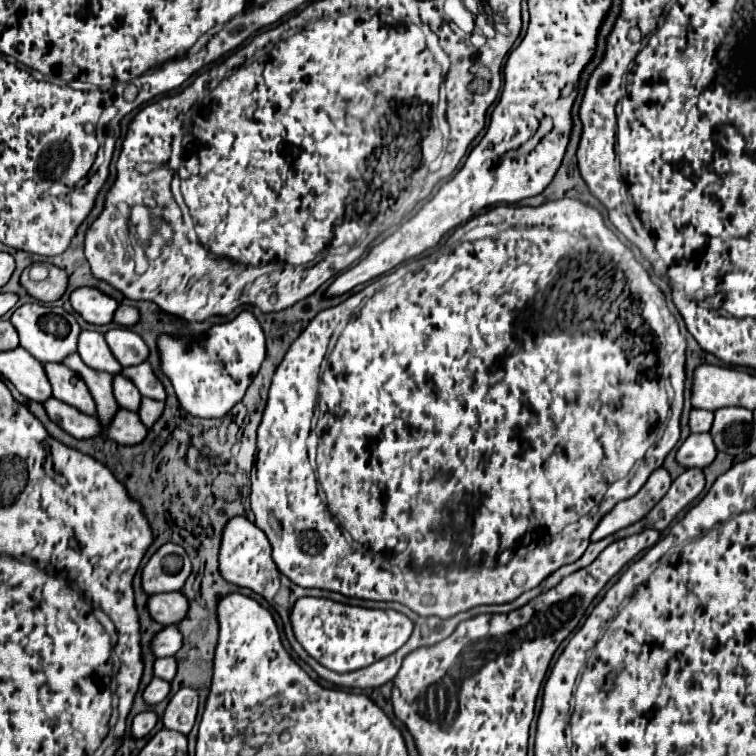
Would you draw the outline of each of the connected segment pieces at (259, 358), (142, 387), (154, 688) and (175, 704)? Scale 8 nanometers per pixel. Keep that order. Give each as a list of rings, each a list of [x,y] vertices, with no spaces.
[[[242,310],[230,322],[212,324],[210,330],[204,332],[204,338],[198,338],[198,340],[194,340],[190,336],[160,334],[156,338],[156,346],[158,346],[160,368],[168,376],[168,380],[172,382],[178,402],[184,406],[182,410],[186,410],[198,418],[222,418],[226,412],[230,412],[232,406],[244,398],[246,388],[250,386],[252,378],[256,376],[256,372],[258,372],[258,368],[266,356],[264,330],[250,310]]]
[[[138,364],[138,366],[128,366],[122,368],[122,376],[130,378],[134,382],[134,386],[140,390],[142,396],[146,398],[154,398],[154,400],[164,400],[166,392],[162,388],[162,384],[158,382],[158,378],[154,376],[150,364]]]
[[[154,678],[154,680],[146,686],[146,690],[142,692],[142,700],[144,700],[144,704],[154,706],[154,704],[162,702],[162,700],[168,696],[168,692],[170,692],[170,684],[164,682],[164,680],[160,680],[160,678]]]
[[[182,688],[170,698],[162,716],[162,724],[164,728],[188,734],[194,726],[196,712],[198,712],[198,694],[192,688]]]

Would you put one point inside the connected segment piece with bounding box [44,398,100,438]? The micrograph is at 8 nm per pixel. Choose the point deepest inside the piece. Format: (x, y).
(71, 420)

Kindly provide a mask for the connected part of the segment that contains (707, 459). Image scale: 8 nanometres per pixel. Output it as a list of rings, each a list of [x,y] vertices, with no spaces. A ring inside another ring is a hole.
[[[690,434],[676,450],[676,462],[684,468],[704,468],[716,458],[710,434]]]

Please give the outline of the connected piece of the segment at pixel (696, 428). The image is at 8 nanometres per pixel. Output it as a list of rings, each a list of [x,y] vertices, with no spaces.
[[[692,408],[690,410],[690,418],[688,418],[690,432],[708,432],[710,426],[712,426],[712,420],[714,420],[714,414],[710,410]]]

